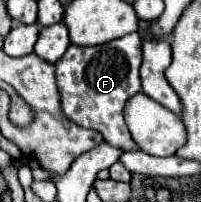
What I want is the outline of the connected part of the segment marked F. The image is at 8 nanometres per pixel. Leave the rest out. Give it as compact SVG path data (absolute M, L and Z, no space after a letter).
M130 33L96 47L70 45L62 59L56 63L56 85L60 93L62 113L80 127L102 133L106 143L122 151L140 151L124 123L120 109L120 101L128 101L128 97L140 91L140 45L142 39L138 37L138 33Z

